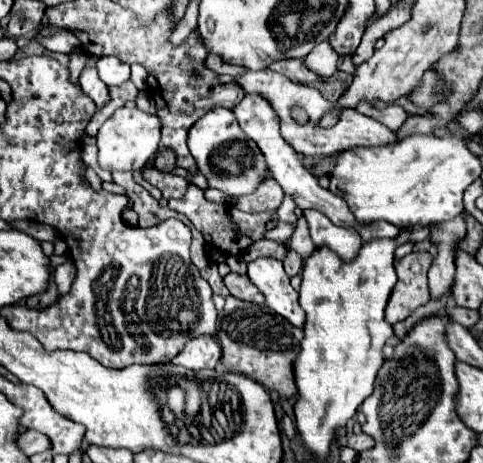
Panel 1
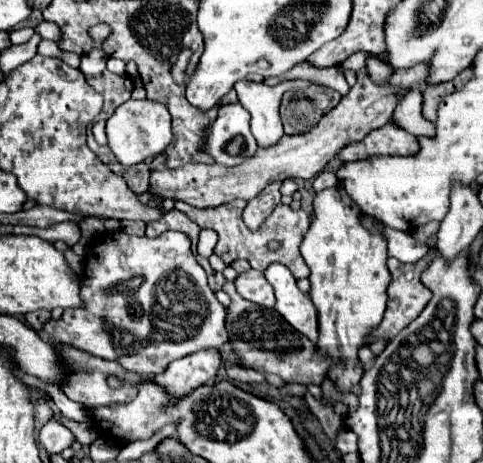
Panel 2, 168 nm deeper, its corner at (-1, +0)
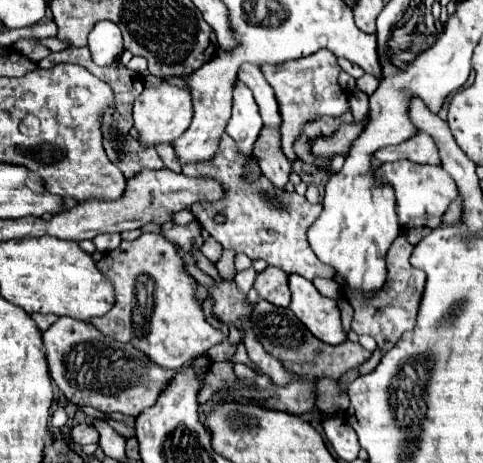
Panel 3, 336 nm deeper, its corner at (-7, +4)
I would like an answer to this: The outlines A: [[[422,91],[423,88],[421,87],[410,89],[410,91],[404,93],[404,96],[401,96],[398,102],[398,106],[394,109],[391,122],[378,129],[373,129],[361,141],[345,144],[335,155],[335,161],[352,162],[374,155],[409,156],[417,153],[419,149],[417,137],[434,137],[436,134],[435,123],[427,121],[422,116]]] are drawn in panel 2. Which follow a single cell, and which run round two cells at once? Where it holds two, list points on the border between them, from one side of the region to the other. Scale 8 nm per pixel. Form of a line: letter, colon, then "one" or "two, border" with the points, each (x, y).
A: two, border (391, 122), (393, 121), (416, 137)

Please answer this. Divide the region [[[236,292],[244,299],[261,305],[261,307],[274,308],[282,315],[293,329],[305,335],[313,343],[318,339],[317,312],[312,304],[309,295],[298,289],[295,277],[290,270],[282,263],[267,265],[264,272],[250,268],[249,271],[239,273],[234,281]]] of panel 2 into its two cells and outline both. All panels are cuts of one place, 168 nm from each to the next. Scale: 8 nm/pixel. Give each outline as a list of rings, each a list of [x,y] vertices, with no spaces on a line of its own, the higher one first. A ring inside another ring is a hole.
[[[275,262],[267,265],[263,274],[274,289],[274,310],[278,311],[293,329],[317,343],[317,312],[309,295],[298,289],[291,271],[282,263]]]
[[[250,268],[249,271],[236,276],[234,285],[236,292],[251,303],[261,307],[275,307],[274,289],[264,277],[263,272]]]

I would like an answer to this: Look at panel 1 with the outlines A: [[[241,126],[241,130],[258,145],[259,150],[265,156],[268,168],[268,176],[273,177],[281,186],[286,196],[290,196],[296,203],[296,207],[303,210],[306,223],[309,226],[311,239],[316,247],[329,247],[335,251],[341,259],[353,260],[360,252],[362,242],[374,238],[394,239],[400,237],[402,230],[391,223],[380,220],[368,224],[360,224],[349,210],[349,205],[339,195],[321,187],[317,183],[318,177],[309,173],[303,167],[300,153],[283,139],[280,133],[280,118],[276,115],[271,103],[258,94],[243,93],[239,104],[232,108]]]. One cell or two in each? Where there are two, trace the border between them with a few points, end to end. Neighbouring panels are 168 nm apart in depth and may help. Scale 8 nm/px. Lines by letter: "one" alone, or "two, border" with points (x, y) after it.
A: two, border (303, 210), (307, 208), (318, 210), (338, 226), (353, 228), (362, 241)

